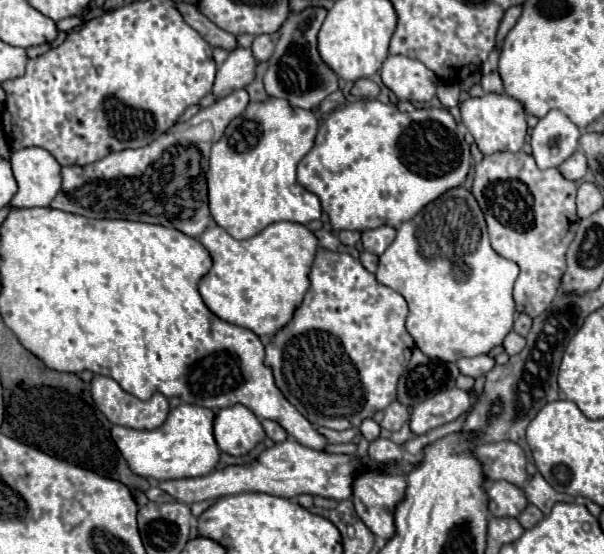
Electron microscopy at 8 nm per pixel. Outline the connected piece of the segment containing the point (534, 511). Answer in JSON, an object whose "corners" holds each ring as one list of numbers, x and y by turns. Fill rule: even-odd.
{"corners":[[528,504,526,506,526,510,518,516,518,522,522,524,522,528,532,528,532,526,536,526,536,522,540,522,540,518,542,518,542,512,536,508,536,506,532,506,532,504]]}

